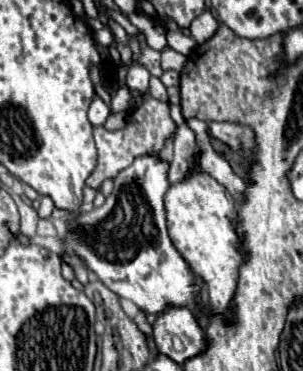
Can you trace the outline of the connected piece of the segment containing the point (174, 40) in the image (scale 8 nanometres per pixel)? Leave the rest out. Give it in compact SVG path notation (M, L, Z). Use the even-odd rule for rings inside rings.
M181 30L167 32L167 42L169 42L169 46L171 46L173 50L177 50L177 52L183 54L183 56L189 56L191 50L197 46L197 42L195 42L191 36L183 34Z

